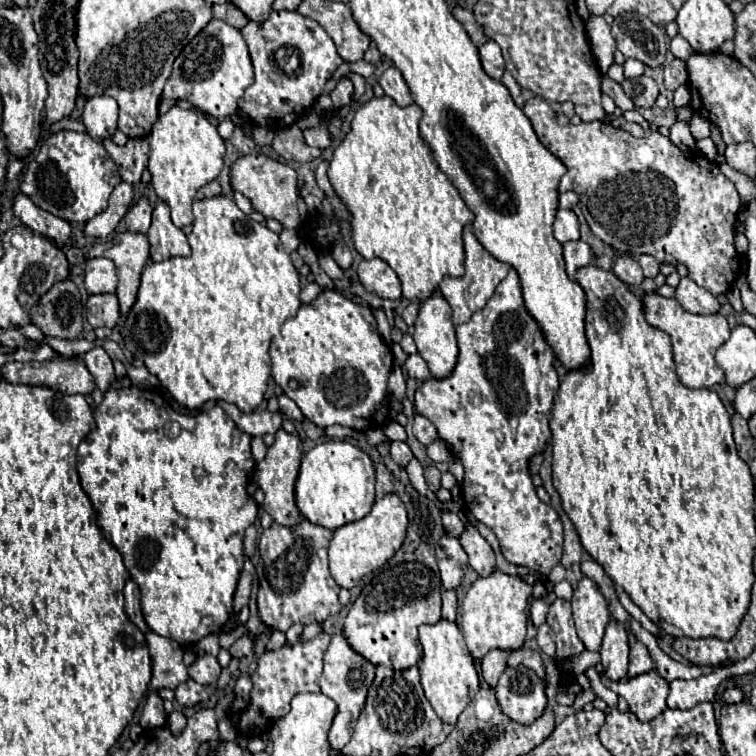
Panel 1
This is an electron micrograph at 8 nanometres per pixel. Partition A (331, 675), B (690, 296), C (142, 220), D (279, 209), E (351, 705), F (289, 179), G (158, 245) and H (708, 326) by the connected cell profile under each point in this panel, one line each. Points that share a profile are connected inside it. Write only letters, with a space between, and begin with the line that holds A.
A E
B
C
D F
G
H

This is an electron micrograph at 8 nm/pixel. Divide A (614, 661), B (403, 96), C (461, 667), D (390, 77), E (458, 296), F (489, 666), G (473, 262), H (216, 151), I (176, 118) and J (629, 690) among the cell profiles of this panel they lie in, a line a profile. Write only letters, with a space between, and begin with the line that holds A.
A
B D
C
E G
F
H I
J

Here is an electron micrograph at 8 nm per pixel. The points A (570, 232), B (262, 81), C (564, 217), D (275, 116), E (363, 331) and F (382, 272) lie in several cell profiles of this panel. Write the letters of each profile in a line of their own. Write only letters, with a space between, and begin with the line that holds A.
A C
B D
E
F

